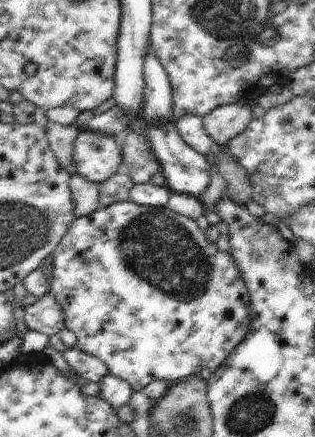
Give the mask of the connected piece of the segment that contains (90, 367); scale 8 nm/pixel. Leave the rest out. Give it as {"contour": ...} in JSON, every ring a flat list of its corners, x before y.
{"contour":[[76,348,64,350,60,354,62,354,64,362,68,364,68,368,74,374,82,376,88,384,100,384,100,380,106,378,106,374,108,374,108,366,100,358,96,358,92,354,86,354,86,352,76,350]]}

